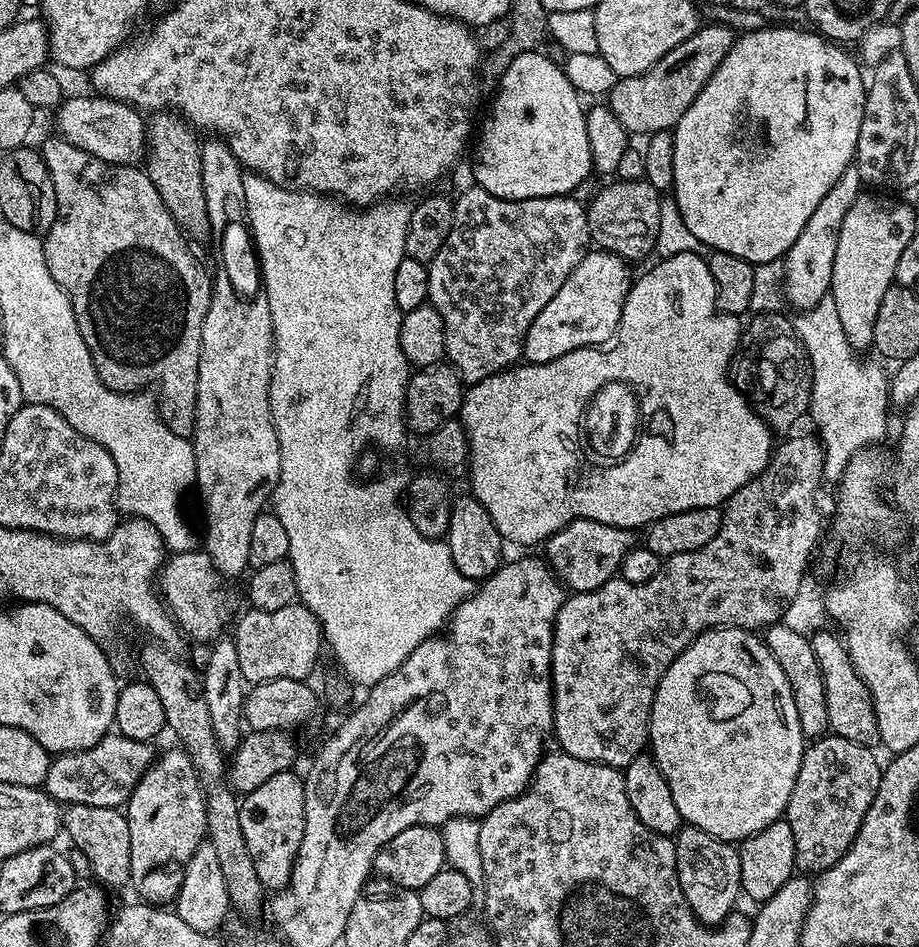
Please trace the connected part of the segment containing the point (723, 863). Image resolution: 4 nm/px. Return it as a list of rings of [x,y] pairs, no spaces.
[[[683,825],[673,844],[679,886],[691,912],[705,927],[717,927],[733,913],[733,906],[742,894],[739,849],[733,843],[714,838],[692,825]]]

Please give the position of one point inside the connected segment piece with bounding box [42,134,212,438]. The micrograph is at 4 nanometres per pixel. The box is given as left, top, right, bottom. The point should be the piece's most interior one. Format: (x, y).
(139, 297)

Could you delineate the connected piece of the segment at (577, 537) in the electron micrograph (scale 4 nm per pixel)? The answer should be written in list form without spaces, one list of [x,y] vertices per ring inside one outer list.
[[[575,520],[548,537],[546,563],[569,593],[598,590],[598,586],[619,573],[622,558],[631,548],[637,547],[636,536],[631,528],[606,526],[597,520]]]

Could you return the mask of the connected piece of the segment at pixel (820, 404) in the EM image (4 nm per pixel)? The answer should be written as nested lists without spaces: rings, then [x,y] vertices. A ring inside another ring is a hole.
[[[831,295],[822,297],[812,308],[797,316],[793,319],[793,328],[807,350],[812,370],[808,416],[816,424],[824,446],[823,479],[834,484],[843,476],[854,454],[885,439],[885,418],[890,411],[890,380],[887,371],[856,357],[859,356],[857,349],[844,334]]]

